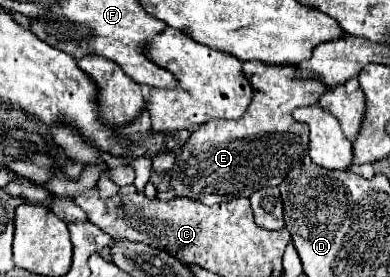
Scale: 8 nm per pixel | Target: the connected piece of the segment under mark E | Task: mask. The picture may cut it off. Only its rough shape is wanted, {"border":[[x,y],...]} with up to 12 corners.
{"border":[[245,61],[241,119],[201,125],[171,187],[205,205],[281,185],[309,153],[293,109],[329,87]]}

